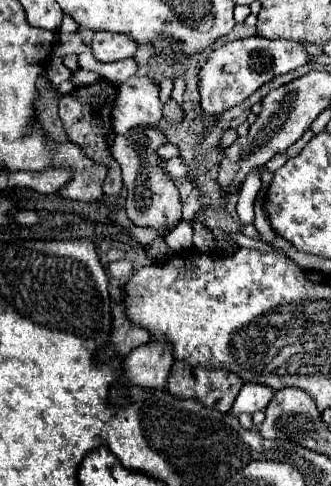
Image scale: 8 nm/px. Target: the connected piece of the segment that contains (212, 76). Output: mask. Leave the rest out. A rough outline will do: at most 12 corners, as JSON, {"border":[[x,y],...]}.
{"border":[[230,41],[198,71],[210,117],[308,63],[296,41]]}

